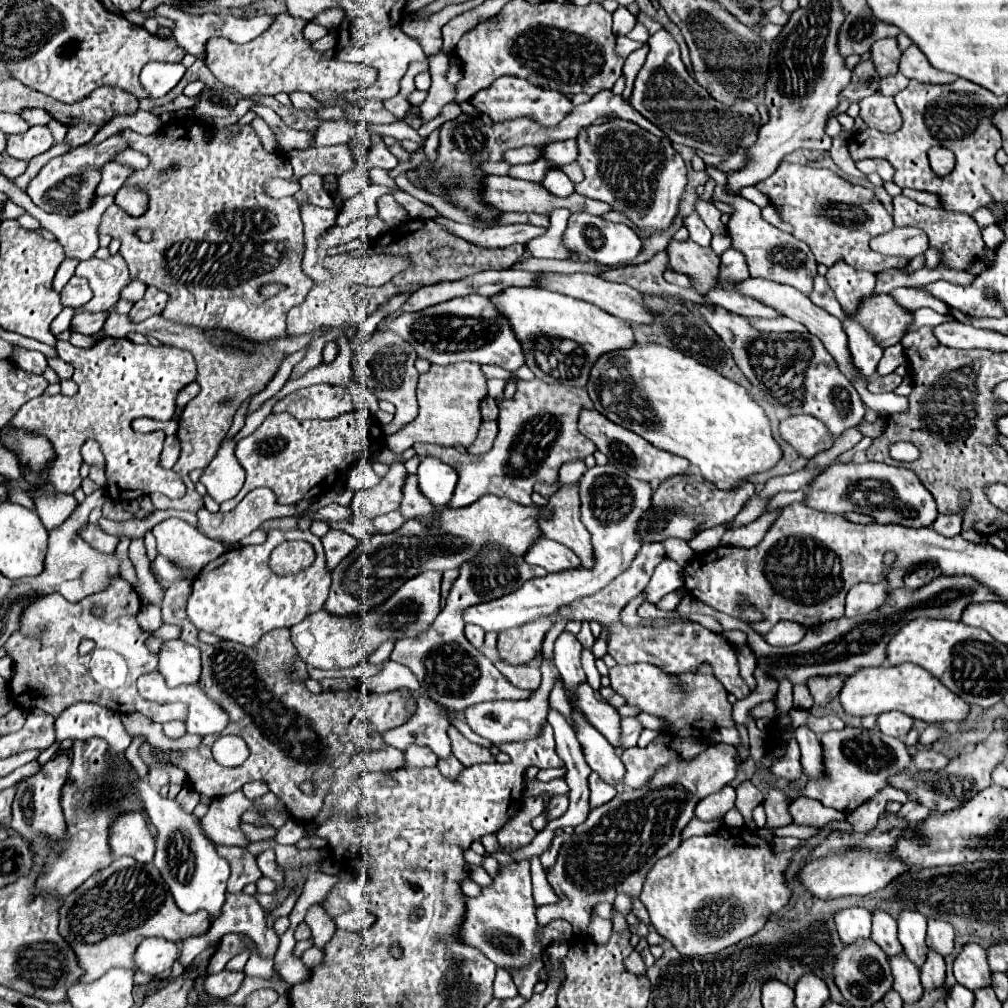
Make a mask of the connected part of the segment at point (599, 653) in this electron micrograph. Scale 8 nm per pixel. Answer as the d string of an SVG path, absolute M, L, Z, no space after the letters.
M603 628L601 636L599 636L599 638L595 640L595 644L593 644L593 654L595 654L597 658L603 658L603 656L607 654L607 644L609 644L609 630Z

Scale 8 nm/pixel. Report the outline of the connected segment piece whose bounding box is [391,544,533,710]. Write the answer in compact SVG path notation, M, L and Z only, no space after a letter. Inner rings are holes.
M489 544L487 552L499 552L499 562L487 562L489 556L479 556L471 562L461 564L461 574L455 580L445 608L433 622L433 626L417 636L417 638L401 638L395 642L395 648L391 652L391 660L401 662L411 668L411 672L417 676L421 688L441 706L449 710L465 710L473 704L487 702L487 700L525 700L531 696L529 690L515 688L495 666L493 662L481 654L463 634L465 620L463 614L469 606L475 606L477 602L487 602L493 598L501 598L513 590L517 590L525 580L533 578L533 566L525 564L521 556L509 554L505 548L497 544Z

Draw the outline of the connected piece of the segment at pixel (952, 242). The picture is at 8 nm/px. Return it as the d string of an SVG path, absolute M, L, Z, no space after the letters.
M901 194L893 202L893 220L895 220L895 226L917 226L925 230L925 234L929 236L929 246L941 252L939 266L945 266L951 270L965 270L969 262L977 262L983 258L985 242L981 238L981 230L979 226L969 226L967 214L953 214L943 208L929 208Z

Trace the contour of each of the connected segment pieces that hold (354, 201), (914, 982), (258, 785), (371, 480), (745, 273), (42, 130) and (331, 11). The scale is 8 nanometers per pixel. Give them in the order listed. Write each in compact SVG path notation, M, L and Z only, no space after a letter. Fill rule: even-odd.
M371 184L367 190L363 190L361 194L357 194L355 198L349 198L339 216L337 216L337 224L339 226L345 226L345 224L351 224L353 220L357 220L360 217L372 217L378 213L377 200L383 196L383 194L391 194L393 188L387 186L379 186L379 184Z
M899 954L899 956L891 958L891 970L893 970L893 978L895 978L893 990L899 992L903 1002L905 1004L919 1002L923 996L923 986L921 986L917 966L905 954Z
M249 782L249 784L245 784L243 788L243 794L247 796L247 798L259 798L259 796L263 796L263 794L267 794L269 792L269 788L265 786L265 782Z
M359 462L357 466L351 468L349 478L347 478L347 488L353 492L365 490L365 488L375 488L381 482L381 478L373 472L369 462Z
M729 248L721 256L721 284L723 284L723 288L729 288L729 282L741 282L745 278L749 278L749 270L747 270L743 254Z
M31 126L25 134L11 134L7 136L7 150L11 158L29 162L37 154L49 150L53 146L53 138L47 126Z
M327 8L327 10L319 12L311 22L317 22L317 24L325 26L329 32L337 32L343 18L345 18L345 12L341 8Z

